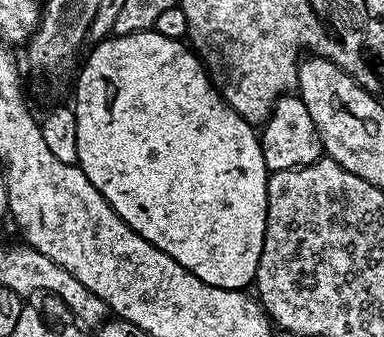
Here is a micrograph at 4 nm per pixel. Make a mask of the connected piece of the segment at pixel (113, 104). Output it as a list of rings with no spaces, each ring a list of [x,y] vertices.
[[[155,30],[146,32],[135,32],[134,34],[126,34],[125,36],[111,35],[97,43],[96,48],[88,56],[88,61],[81,63],[78,68],[76,80],[76,101],[74,107],[76,109],[76,117],[78,118],[78,166],[86,174],[86,178],[90,178],[90,182],[101,194],[106,198],[106,202],[118,213],[129,226],[136,231],[142,238],[146,238],[146,242],[153,244],[158,250],[162,250],[170,258],[174,258],[174,262],[178,262],[178,266],[182,266],[190,274],[194,274],[198,278],[202,278],[202,282],[206,282],[210,286],[218,286],[219,288],[234,288],[244,290],[249,287],[256,279],[256,271],[259,268],[259,259],[262,258],[263,240],[266,234],[267,224],[267,182],[269,178],[269,170],[266,162],[262,158],[262,146],[260,145],[260,137],[257,129],[251,124],[247,124],[241,116],[239,116],[231,106],[226,103],[220,96],[220,91],[212,86],[212,81],[208,79],[208,70],[200,62],[200,57],[192,51],[191,47],[184,40],[175,40],[174,38],[162,38],[162,34],[158,34]]]

